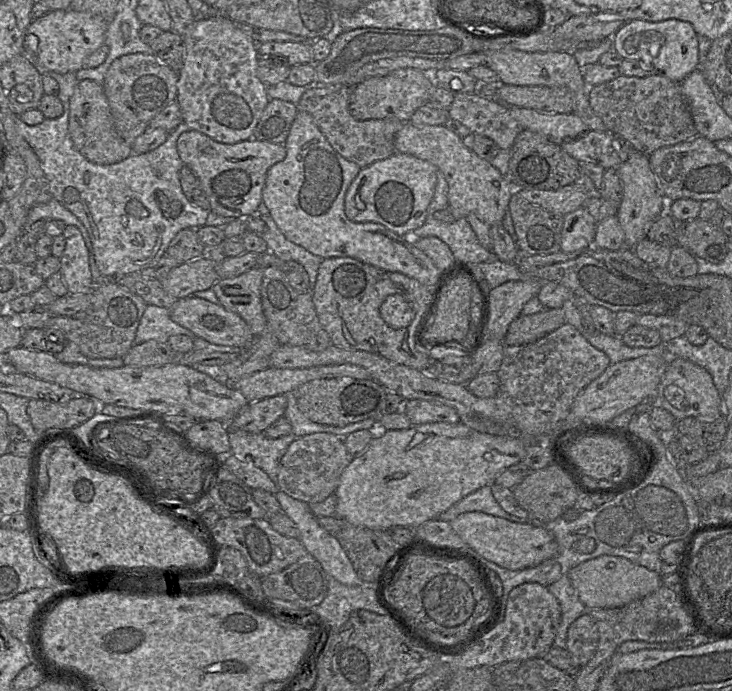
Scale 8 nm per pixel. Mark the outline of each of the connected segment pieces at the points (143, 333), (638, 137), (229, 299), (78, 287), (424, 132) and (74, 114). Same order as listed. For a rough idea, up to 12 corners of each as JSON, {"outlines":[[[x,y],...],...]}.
{"outlines":[[[148,305],[134,345],[166,343],[178,334],[194,337],[171,319],[169,309]],[[679,83],[589,87],[607,130],[646,156],[698,136]],[[254,267],[213,286],[220,304],[238,314],[254,337],[267,328]],[[66,225],[60,272],[70,293],[92,293],[89,250]],[[405,122],[395,153],[430,162],[448,184],[451,223],[502,224],[511,181],[445,125]],[[78,81],[68,129],[97,164],[132,154],[116,132],[103,85]]]}

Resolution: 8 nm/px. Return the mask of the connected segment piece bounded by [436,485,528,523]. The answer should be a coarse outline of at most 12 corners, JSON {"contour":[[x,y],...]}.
{"contour":[[490,485],[468,494],[436,519],[451,522],[474,511],[528,523],[504,511]]}

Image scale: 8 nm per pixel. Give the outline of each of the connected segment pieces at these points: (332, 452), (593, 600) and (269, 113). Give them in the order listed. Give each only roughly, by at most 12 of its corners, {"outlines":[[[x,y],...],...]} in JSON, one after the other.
{"outlines":[[[331,433],[295,439],[278,487],[316,503],[333,494],[352,461]],[[602,555],[569,571],[587,609],[654,593],[661,574]],[[270,99],[253,139],[285,144],[297,104]]]}

